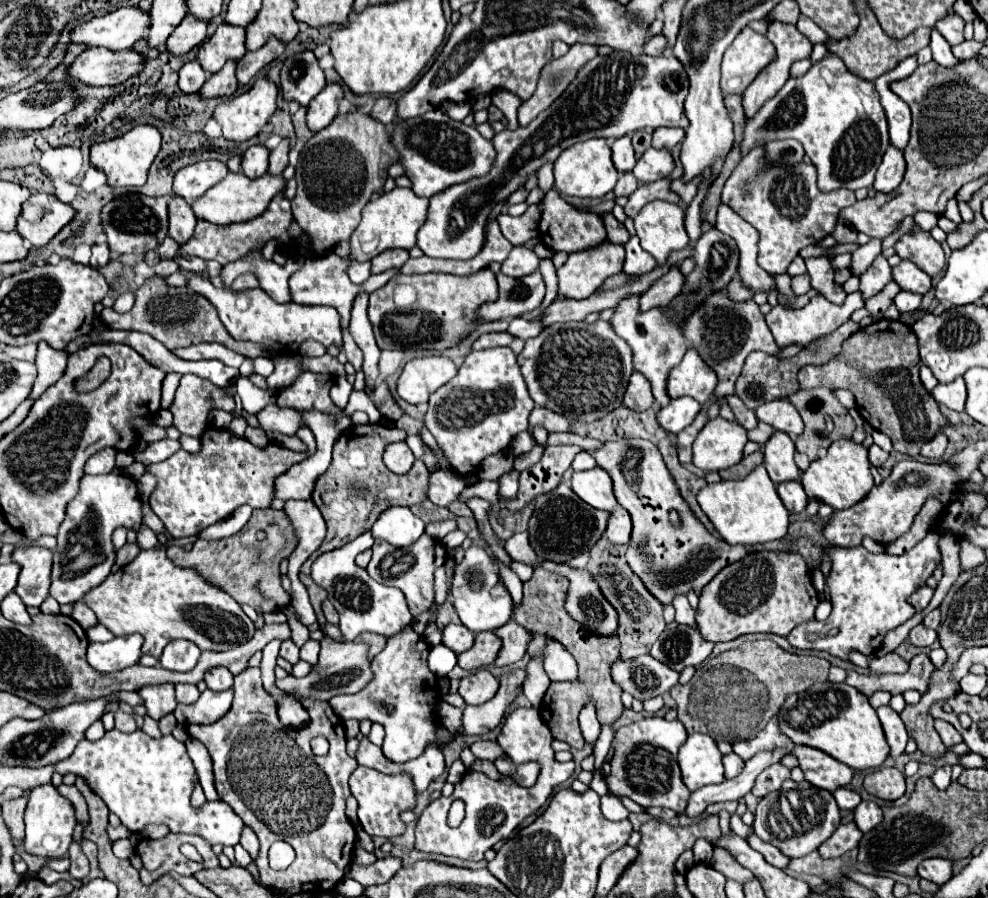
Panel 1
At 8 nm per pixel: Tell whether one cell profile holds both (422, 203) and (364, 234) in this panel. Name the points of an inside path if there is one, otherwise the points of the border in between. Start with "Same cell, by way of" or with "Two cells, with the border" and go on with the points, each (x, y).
Same cell, by way of (396, 229)

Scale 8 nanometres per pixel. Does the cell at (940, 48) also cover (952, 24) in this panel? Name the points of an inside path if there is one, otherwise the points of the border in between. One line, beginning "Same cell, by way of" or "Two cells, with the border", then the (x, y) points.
Two cells, with the border (935, 26), (935, 28), (942, 34), (943, 38), (945, 38), (945, 40), (948, 41), (948, 44), (950, 44), (951, 47)

